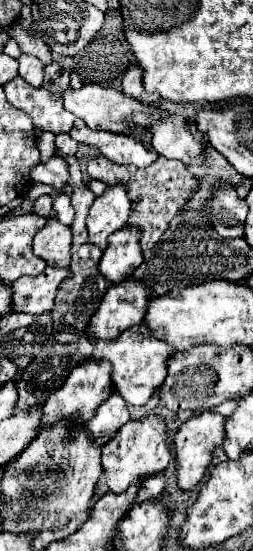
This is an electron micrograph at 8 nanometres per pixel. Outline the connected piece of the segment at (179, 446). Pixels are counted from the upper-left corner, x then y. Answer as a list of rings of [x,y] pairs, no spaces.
[[[202,412],[186,420],[178,432],[174,434],[174,450],[176,450],[176,482],[180,490],[192,490],[202,478],[212,460],[214,448],[224,442],[224,416],[214,412]]]

